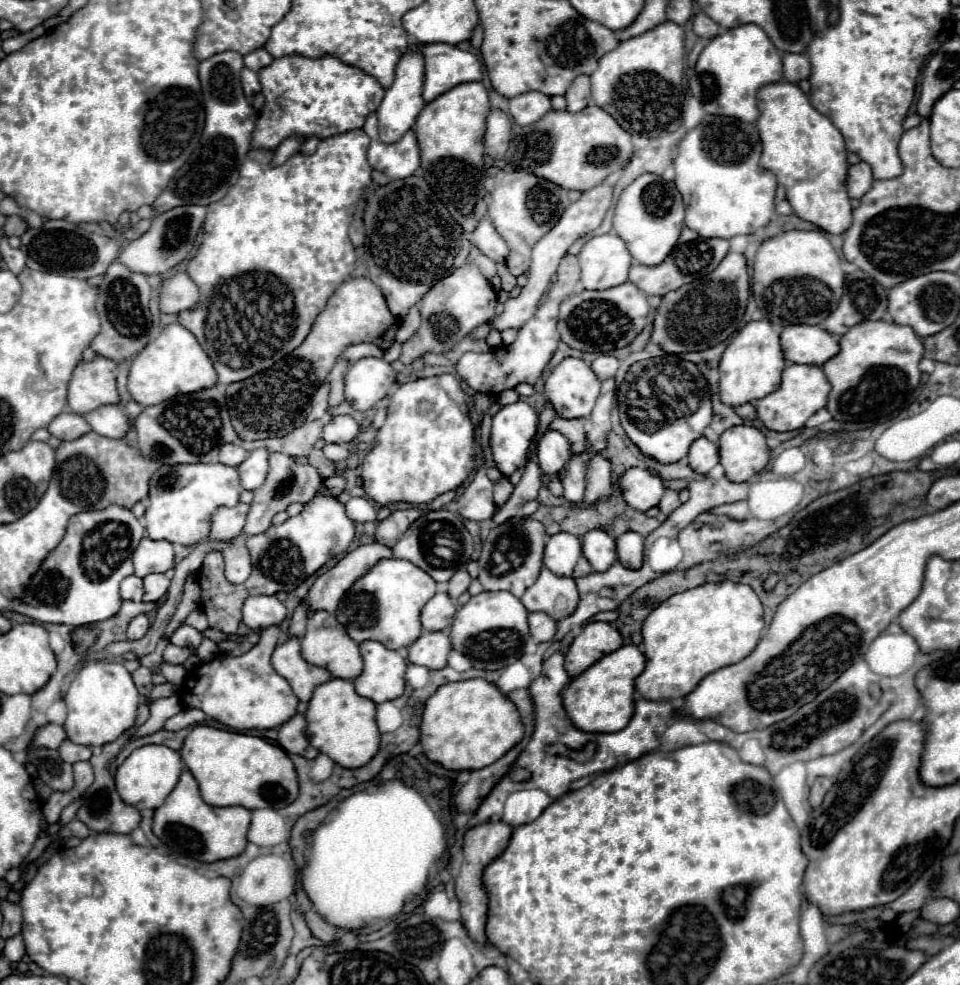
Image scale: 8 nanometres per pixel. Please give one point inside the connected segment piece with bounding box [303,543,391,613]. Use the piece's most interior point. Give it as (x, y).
(324, 595)

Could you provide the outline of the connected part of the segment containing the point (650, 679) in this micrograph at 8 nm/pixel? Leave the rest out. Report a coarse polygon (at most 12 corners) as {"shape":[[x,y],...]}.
{"shape":[[705,583],[643,623],[635,691],[687,697],[763,631],[749,585]]}

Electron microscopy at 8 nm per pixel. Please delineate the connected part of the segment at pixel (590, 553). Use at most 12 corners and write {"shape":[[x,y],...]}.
{"shape":[[601,529],[583,535],[583,555],[593,571],[617,559],[615,539]]}

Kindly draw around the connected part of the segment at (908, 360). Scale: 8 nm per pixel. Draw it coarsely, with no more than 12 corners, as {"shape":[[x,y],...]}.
{"shape":[[863,321],[821,365],[845,423],[895,419],[921,379],[913,329]]}

